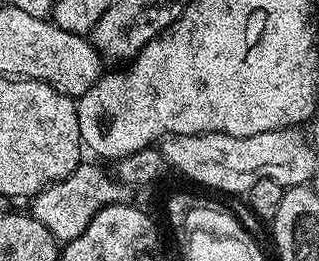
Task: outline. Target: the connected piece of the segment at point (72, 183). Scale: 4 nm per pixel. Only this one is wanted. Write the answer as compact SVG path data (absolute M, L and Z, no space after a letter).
M81 163L64 180L57 181L36 193L29 204L30 215L35 216L37 222L41 222L41 226L45 226L60 242L77 238L77 234L81 234L81 230L89 226L89 222L102 208L118 204L124 199L124 185L120 184L108 169L107 172L95 164Z

